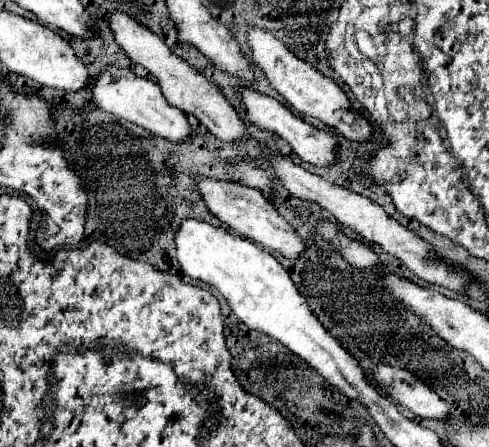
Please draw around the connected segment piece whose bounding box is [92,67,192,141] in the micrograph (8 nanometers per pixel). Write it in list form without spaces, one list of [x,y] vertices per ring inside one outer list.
[[[104,69],[98,77],[98,83],[92,85],[92,95],[100,109],[114,113],[116,117],[122,117],[126,121],[132,121],[158,137],[164,137],[168,141],[186,141],[192,135],[192,127],[188,123],[186,113],[166,101],[160,85],[150,79],[140,79],[128,69]]]

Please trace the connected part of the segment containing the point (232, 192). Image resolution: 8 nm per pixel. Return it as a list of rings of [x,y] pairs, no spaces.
[[[202,179],[198,183],[198,189],[200,189],[210,213],[214,213],[222,221],[222,227],[226,227],[228,231],[236,231],[238,235],[260,243],[264,249],[280,253],[282,257],[286,257],[292,263],[306,253],[306,249],[308,249],[306,241],[276,211],[276,207],[270,205],[270,201],[266,201],[266,197],[258,189],[236,185],[236,183],[226,183],[226,181],[214,181],[214,179]]]

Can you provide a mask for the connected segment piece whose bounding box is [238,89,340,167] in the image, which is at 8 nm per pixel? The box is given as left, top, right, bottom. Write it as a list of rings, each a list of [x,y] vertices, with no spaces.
[[[238,89],[240,97],[242,97],[242,103],[246,105],[246,111],[248,111],[248,119],[260,127],[260,129],[266,129],[266,131],[272,131],[280,137],[284,137],[294,153],[300,157],[300,161],[306,161],[306,163],[312,163],[316,167],[330,167],[336,163],[336,153],[340,149],[340,143],[336,141],[336,137],[328,131],[322,131],[322,129],[316,129],[314,125],[302,121],[300,117],[296,117],[288,107],[284,107],[282,103],[278,103],[276,99],[268,97],[268,95],[262,95],[254,89]]]

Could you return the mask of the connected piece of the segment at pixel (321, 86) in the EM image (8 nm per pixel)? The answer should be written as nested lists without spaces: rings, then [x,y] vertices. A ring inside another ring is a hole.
[[[250,29],[248,31],[248,43],[250,43],[250,49],[252,49],[252,61],[264,71],[270,85],[282,97],[286,97],[286,101],[298,113],[314,117],[314,119],[322,121],[324,125],[336,129],[338,135],[342,135],[350,143],[364,143],[364,141],[372,139],[372,133],[374,133],[372,123],[368,119],[364,119],[362,115],[352,113],[348,95],[338,87],[338,83],[334,79],[322,75],[310,63],[298,59],[292,51],[288,51],[284,47],[282,41],[278,41],[272,33],[268,33],[264,29]]]

